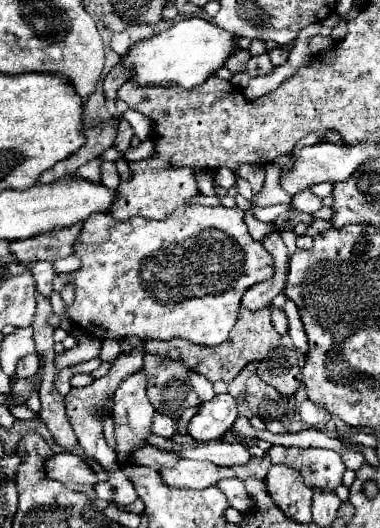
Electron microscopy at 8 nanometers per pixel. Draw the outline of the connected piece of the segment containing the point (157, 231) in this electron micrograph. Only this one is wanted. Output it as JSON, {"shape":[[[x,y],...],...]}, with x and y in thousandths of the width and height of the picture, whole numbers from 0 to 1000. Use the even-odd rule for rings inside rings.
{"shape":[[[503,390],[503,394],[476,394],[466,402],[455,402],[455,409],[445,409],[439,417],[382,417],[371,409],[350,409],[329,420],[303,417],[297,409],[234,409],[234,417],[224,417],[203,458],[192,462],[192,477],[213,481],[213,508],[203,515],[187,519],[155,519],[145,530],[145,549],[155,553],[176,534],[187,534],[197,542],[197,572],[187,580],[176,580],[176,595],[187,602],[187,610],[224,625],[234,636],[255,636],[271,644],[324,644],[329,636],[361,636],[371,644],[455,644],[455,640],[476,640],[476,644],[497,644],[508,652],[524,655],[571,655],[582,648],[597,644],[597,629],[608,629],[608,621],[624,610],[624,591],[629,591],[629,572],[645,549],[655,549],[661,542],[713,530],[724,519],[724,492],[718,485],[697,473],[697,466],[687,458],[671,458],[650,436],[645,424],[645,402],[634,394],[592,394],[592,390]]]}

